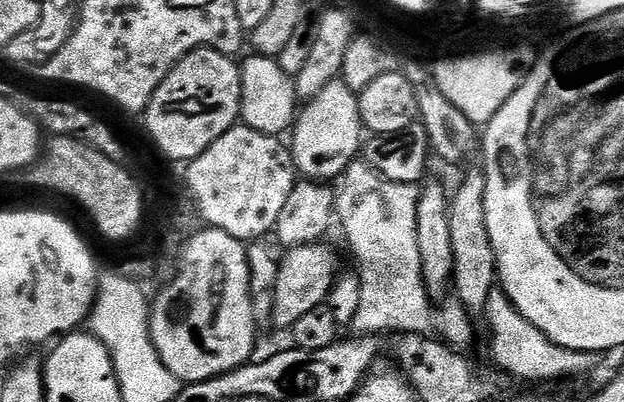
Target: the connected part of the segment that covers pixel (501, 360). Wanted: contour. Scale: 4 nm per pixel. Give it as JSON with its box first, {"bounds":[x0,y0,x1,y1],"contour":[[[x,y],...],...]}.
{"bounds":[485,289,604,383],"contour":[[[501,289],[492,291],[491,298],[487,301],[485,318],[491,326],[491,351],[495,354],[495,363],[515,379],[547,383],[550,379],[565,379],[569,375],[595,371],[603,363],[604,356],[600,352],[574,351],[557,345],[545,333],[541,333],[541,329],[534,327]]]}

